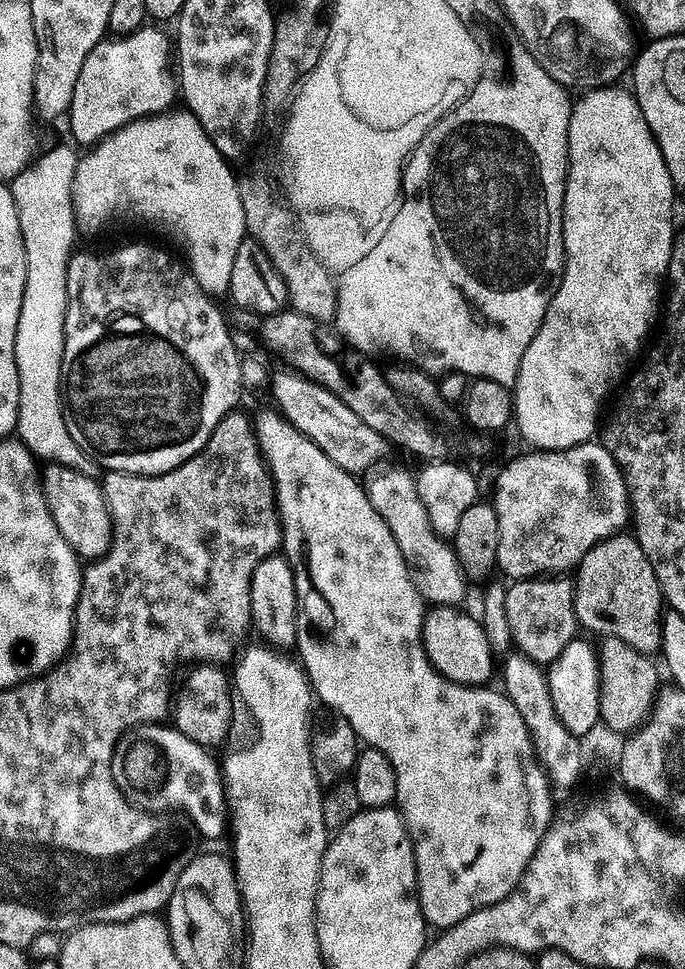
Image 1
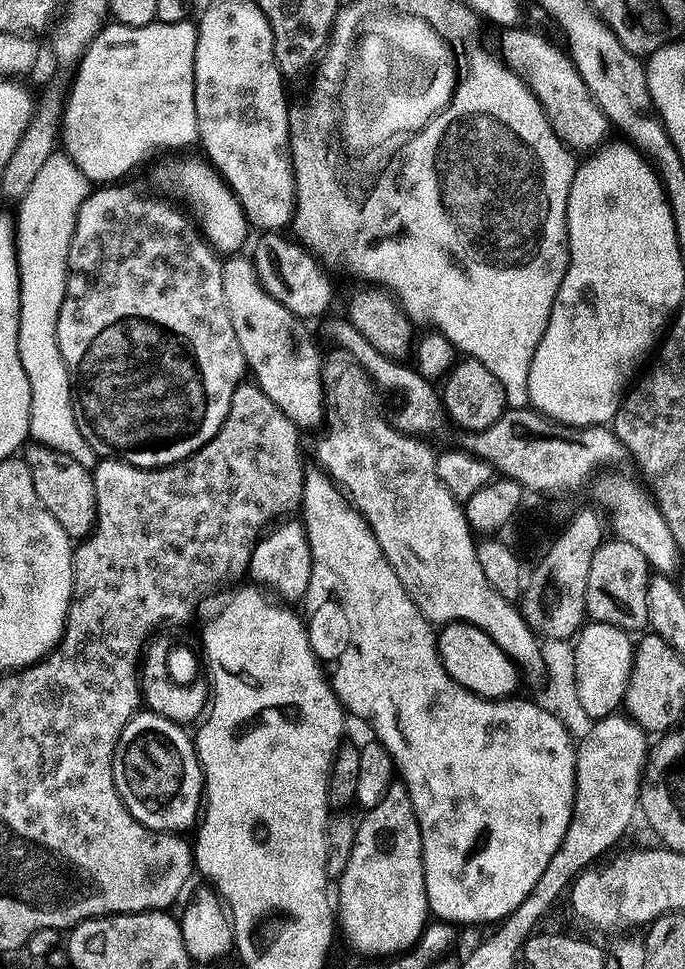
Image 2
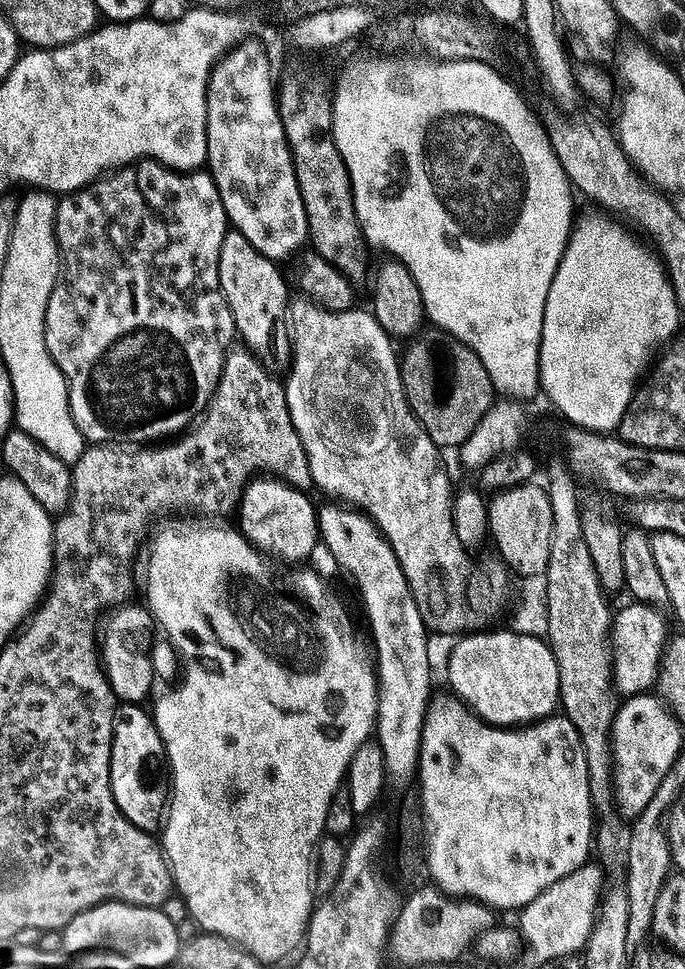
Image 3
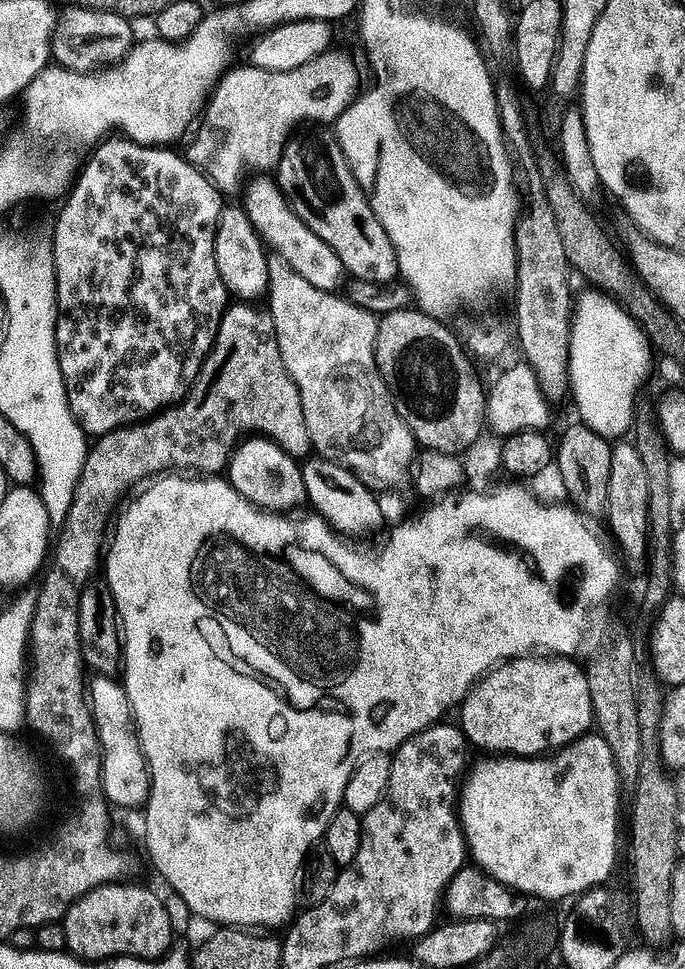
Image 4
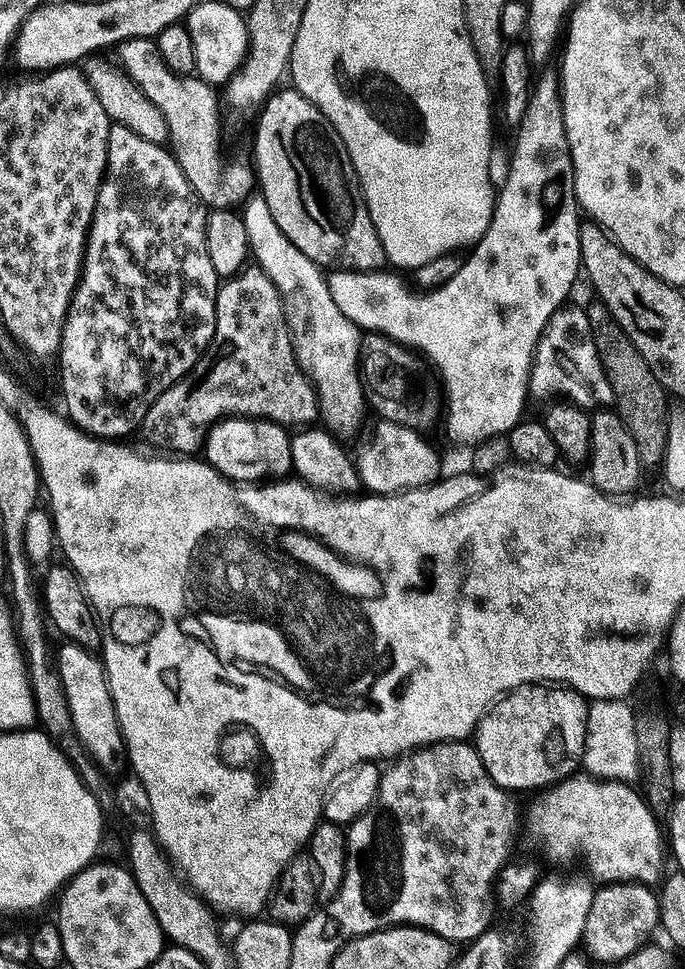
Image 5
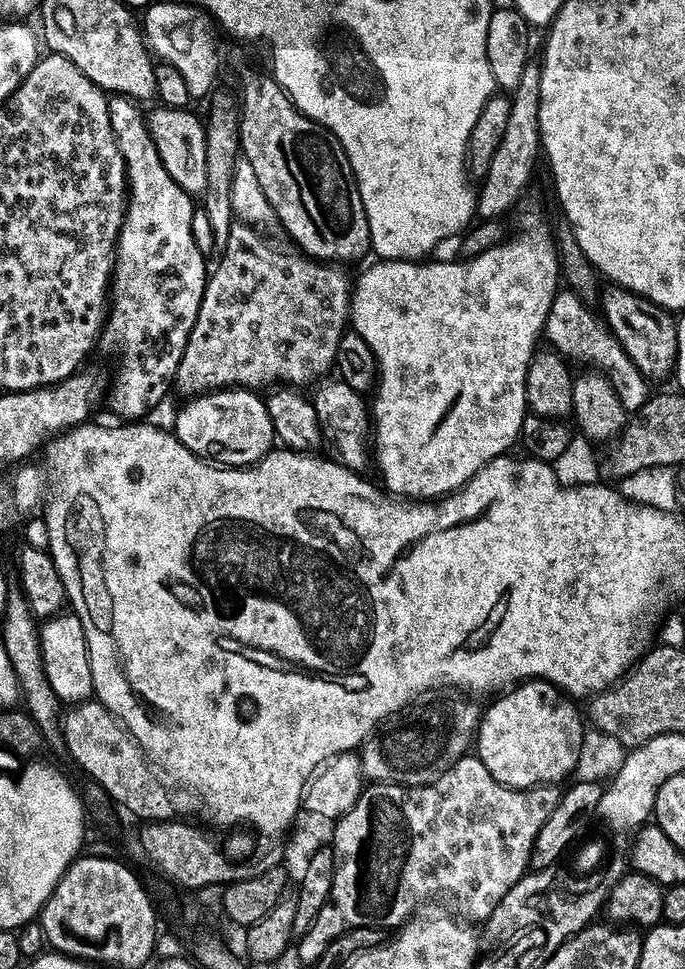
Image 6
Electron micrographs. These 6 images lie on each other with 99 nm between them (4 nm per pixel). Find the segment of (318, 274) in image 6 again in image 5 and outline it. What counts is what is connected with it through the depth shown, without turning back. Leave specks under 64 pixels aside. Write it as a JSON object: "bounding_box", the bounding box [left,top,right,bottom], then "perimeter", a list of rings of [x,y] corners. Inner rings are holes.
{"bounding_box":[142,266,320,458],"perimeter":[[[258,266],[245,267],[221,285],[216,296],[216,330],[211,346],[195,370],[166,390],[151,407],[142,428],[147,431],[147,438],[158,447],[169,448],[172,451],[169,453],[188,458],[195,453],[192,452],[195,448],[197,451],[198,442],[208,435],[210,420],[204,416],[268,420],[289,430],[304,430],[320,420],[320,399],[315,386],[297,362],[284,300],[269,276]]]}

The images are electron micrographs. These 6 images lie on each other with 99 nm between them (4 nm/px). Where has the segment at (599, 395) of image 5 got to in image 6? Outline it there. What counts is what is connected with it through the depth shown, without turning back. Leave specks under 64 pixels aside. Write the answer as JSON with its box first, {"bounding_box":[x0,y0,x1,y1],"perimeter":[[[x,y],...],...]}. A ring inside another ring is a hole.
{"bounding_box":[546,290,651,414],"perimeter":[[[561,290],[556,293],[556,301],[554,302],[554,306],[550,310],[550,314],[548,315],[548,326],[546,329],[546,340],[549,340],[551,347],[555,349],[555,351],[559,352],[561,356],[564,357],[564,359],[568,362],[574,362],[576,360],[580,364],[588,364],[584,366],[591,366],[594,367],[595,369],[598,369],[599,371],[602,372],[608,372],[609,379],[612,380],[613,383],[616,385],[616,392],[617,394],[622,398],[622,404],[623,408],[626,409],[630,414],[635,414],[639,409],[641,409],[647,401],[651,397],[651,390],[648,390],[648,387],[650,387],[649,381],[646,379],[643,373],[635,366],[635,364],[632,363],[631,358],[625,354],[625,350],[623,349],[623,346],[619,343],[617,338],[613,335],[611,330],[608,328],[608,326],[598,317],[596,318],[595,314],[596,313],[591,307],[587,306],[579,297],[579,295],[575,291],[571,290]]]}

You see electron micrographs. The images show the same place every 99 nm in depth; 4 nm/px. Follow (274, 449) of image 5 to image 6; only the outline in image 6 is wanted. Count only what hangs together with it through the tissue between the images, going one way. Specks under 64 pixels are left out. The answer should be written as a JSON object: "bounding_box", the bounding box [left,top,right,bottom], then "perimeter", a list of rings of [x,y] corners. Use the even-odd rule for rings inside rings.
{"bounding_box":[174,390,277,468],"perimeter":[[[221,390],[197,395],[185,403],[188,405],[181,410],[180,417],[176,420],[174,435],[201,460],[215,462],[225,468],[251,468],[259,460],[266,459],[277,443],[274,422],[268,413],[268,405],[258,397],[260,396],[255,391],[249,390]]]}

